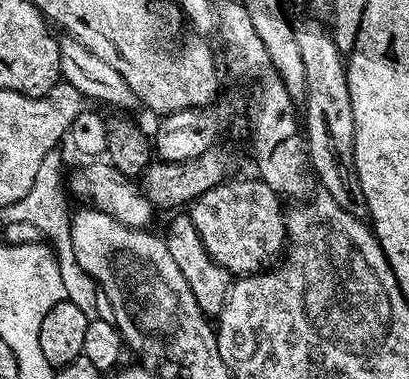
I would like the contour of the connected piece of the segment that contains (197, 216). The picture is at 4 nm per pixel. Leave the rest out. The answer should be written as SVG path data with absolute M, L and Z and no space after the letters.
M236 178L215 186L196 198L196 201L191 203L188 213L211 258L231 275L243 276L249 273L259 273L271 265L273 263L271 261L276 256L278 258L283 253L287 243L287 221L280 205L282 202L279 195L259 178L253 178L253 180Z

